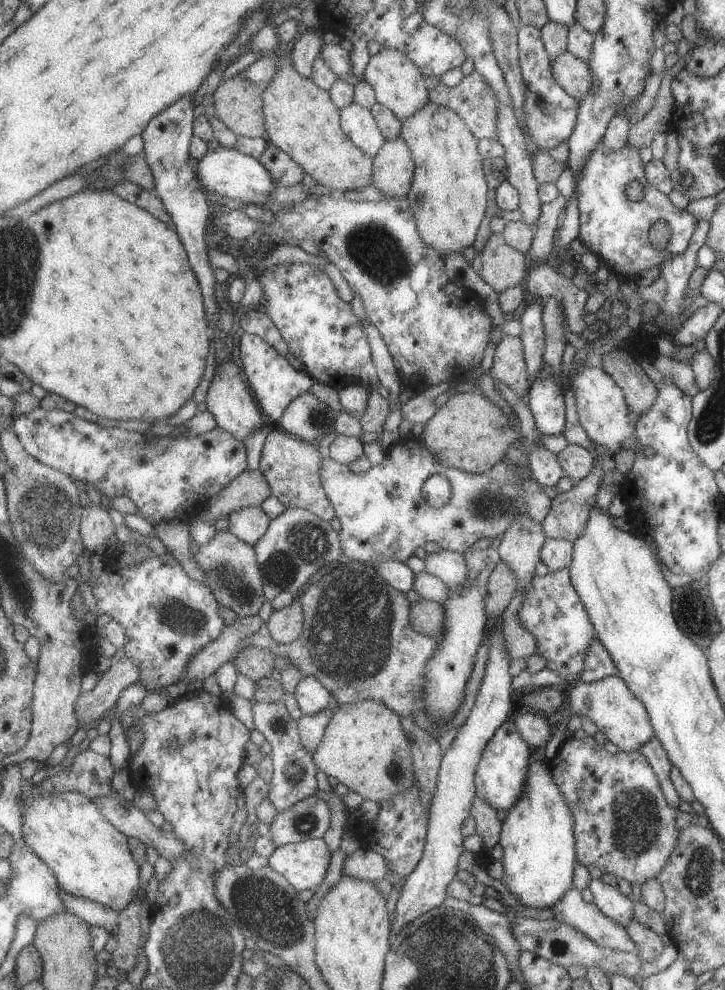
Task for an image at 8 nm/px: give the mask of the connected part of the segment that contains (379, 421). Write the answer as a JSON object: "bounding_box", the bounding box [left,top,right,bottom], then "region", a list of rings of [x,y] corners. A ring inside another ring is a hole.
{"bounding_box":[358,389,388,443],"region":[[[376,389],[370,390],[364,413],[358,420],[361,428],[359,440],[363,443],[378,441],[387,413],[388,399],[381,398]]]}

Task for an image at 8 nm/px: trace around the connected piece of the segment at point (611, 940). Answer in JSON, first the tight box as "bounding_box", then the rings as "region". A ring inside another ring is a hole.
{"bounding_box":[551,888,638,956],"region":[[[568,888],[551,906],[552,919],[573,927],[593,944],[638,956],[635,943],[625,929],[581,899],[580,890]]]}

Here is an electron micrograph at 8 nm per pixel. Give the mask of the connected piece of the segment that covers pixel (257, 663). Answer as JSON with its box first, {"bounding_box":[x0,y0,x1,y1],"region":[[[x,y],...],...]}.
{"bounding_box":[233,645,274,682],"region":[[[247,645],[233,658],[233,663],[239,674],[255,682],[271,676],[274,654],[267,647]]]}

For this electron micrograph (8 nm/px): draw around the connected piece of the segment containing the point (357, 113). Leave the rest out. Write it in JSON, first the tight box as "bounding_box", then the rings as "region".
{"bounding_box":[339,103,385,158],"region":[[[351,103],[342,108],[339,114],[340,127],[345,136],[360,151],[373,158],[385,140],[370,111]]]}

